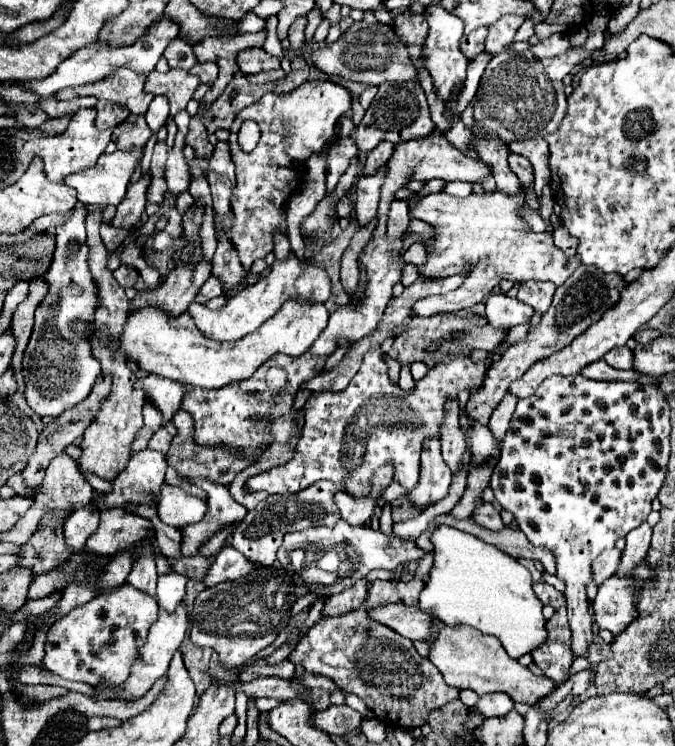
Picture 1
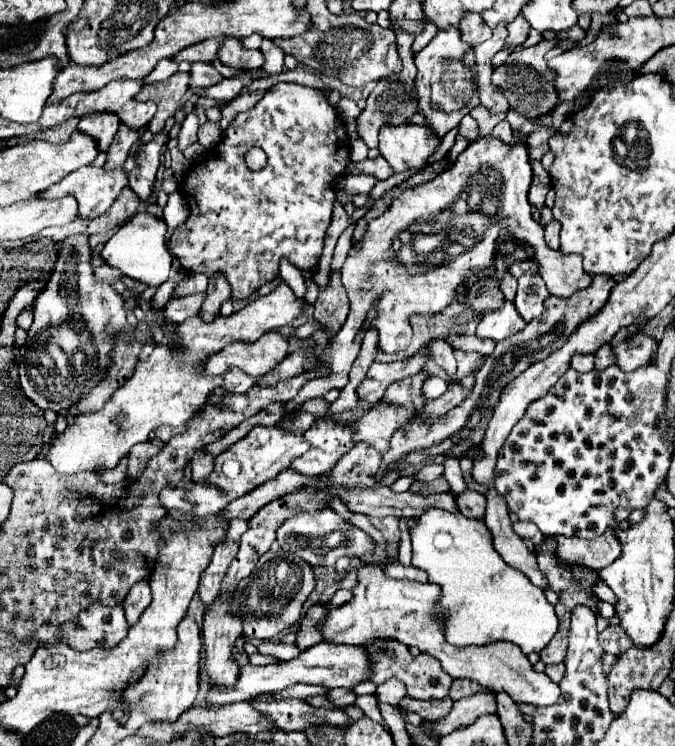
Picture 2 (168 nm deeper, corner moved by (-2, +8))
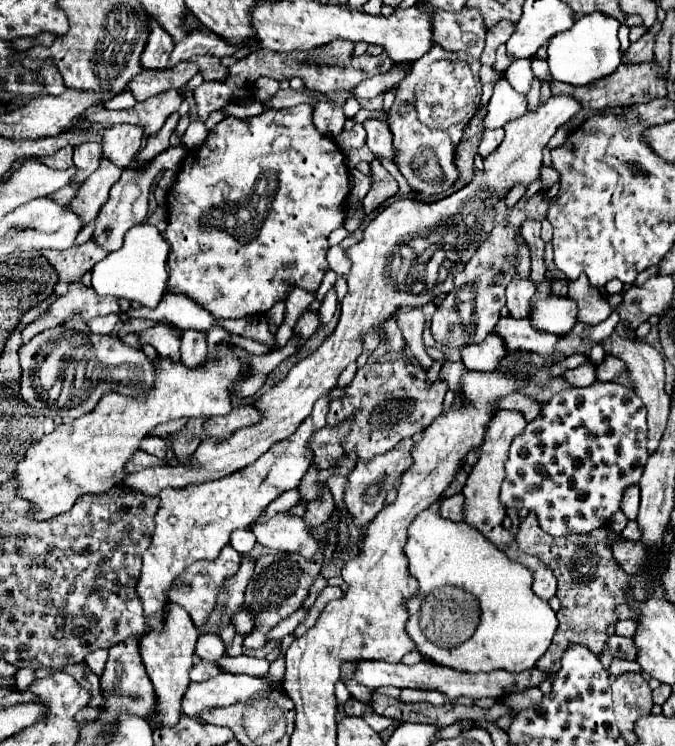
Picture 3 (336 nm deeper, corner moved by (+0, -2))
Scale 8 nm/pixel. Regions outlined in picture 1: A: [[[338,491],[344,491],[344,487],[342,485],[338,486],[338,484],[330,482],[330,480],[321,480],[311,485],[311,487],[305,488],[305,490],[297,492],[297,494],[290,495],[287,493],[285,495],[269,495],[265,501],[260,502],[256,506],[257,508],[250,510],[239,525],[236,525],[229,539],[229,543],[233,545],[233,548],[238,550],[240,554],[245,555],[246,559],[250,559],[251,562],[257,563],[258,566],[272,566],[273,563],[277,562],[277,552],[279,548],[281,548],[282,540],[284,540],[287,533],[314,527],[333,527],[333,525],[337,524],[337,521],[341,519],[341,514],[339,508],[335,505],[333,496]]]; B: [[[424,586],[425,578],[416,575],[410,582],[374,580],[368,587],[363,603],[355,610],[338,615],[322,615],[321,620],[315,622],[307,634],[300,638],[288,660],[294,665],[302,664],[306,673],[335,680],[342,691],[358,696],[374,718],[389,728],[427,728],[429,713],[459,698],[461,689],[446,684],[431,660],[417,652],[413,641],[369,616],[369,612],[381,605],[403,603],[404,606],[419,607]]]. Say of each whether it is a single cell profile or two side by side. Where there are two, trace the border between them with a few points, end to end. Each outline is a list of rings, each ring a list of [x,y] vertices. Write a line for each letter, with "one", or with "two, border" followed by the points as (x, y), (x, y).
A: one
B: one

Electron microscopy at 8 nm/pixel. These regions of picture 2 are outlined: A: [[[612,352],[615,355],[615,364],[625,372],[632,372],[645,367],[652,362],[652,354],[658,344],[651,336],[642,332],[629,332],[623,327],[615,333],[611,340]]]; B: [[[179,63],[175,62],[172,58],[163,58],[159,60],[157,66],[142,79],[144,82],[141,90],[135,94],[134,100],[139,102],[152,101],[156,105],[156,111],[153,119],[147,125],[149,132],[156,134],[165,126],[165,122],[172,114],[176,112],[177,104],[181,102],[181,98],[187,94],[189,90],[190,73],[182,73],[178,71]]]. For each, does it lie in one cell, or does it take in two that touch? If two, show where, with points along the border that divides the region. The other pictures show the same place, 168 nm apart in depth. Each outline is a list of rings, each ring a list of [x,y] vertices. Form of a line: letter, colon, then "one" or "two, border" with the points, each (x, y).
A: one
B: two, border (178, 72), (173, 73), (163, 81), (144, 85)

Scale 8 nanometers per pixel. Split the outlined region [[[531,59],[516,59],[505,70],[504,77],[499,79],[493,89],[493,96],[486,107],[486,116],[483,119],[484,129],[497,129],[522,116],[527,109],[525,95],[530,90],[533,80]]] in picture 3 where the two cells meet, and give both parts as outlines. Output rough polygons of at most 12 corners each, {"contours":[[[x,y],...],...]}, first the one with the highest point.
{"contours":[[[516,59],[504,73],[508,84],[526,95],[534,75],[531,61]],[[505,77],[494,86],[483,119],[487,130],[528,110]]]}

